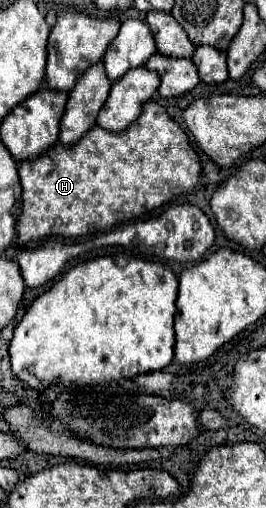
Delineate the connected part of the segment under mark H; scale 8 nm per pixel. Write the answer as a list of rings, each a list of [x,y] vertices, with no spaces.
[[[148,101],[142,115],[134,125],[122,133],[110,133],[94,125],[86,137],[76,145],[64,147],[56,143],[48,149],[46,157],[24,161],[18,165],[22,185],[22,217],[16,225],[20,243],[42,241],[48,237],[86,237],[92,231],[106,231],[118,223],[126,223],[146,211],[154,211],[172,199],[192,193],[200,185],[202,165],[200,157],[190,145],[186,133],[176,121],[170,119],[166,109],[154,101]]]

